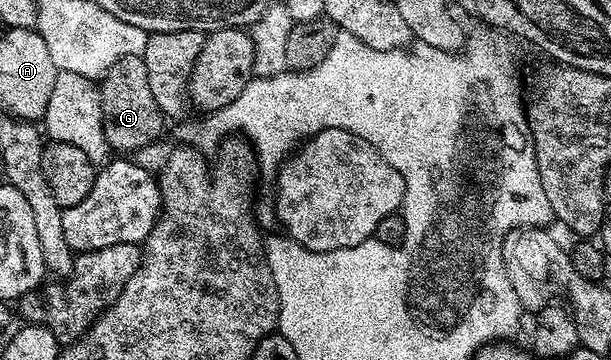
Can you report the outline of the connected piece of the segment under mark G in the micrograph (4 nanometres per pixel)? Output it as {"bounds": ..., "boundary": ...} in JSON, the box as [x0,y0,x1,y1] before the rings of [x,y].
{"bounds":[98,56,166,152],"boundary":[[[126,56],[122,60],[118,60],[108,70],[104,71],[104,77],[99,83],[98,89],[100,91],[100,111],[104,114],[104,142],[107,145],[112,145],[116,152],[128,152],[124,150],[140,150],[143,146],[148,146],[160,133],[164,130],[166,119],[164,113],[158,108],[158,104],[154,100],[154,92],[150,92],[150,76],[146,76],[146,64],[141,56]]]}

